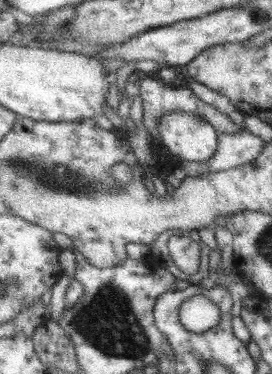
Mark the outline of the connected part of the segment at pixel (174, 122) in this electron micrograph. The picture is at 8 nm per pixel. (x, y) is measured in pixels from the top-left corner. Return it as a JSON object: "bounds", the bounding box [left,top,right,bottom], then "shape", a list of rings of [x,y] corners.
{"bounds":[159,111,220,161],"shape":[[[173,111],[167,113],[161,121],[159,121],[159,130],[163,134],[163,140],[167,147],[177,154],[183,160],[203,161],[212,159],[217,147],[220,143],[219,132],[213,127],[212,124],[195,113],[187,113],[187,111]]]}

